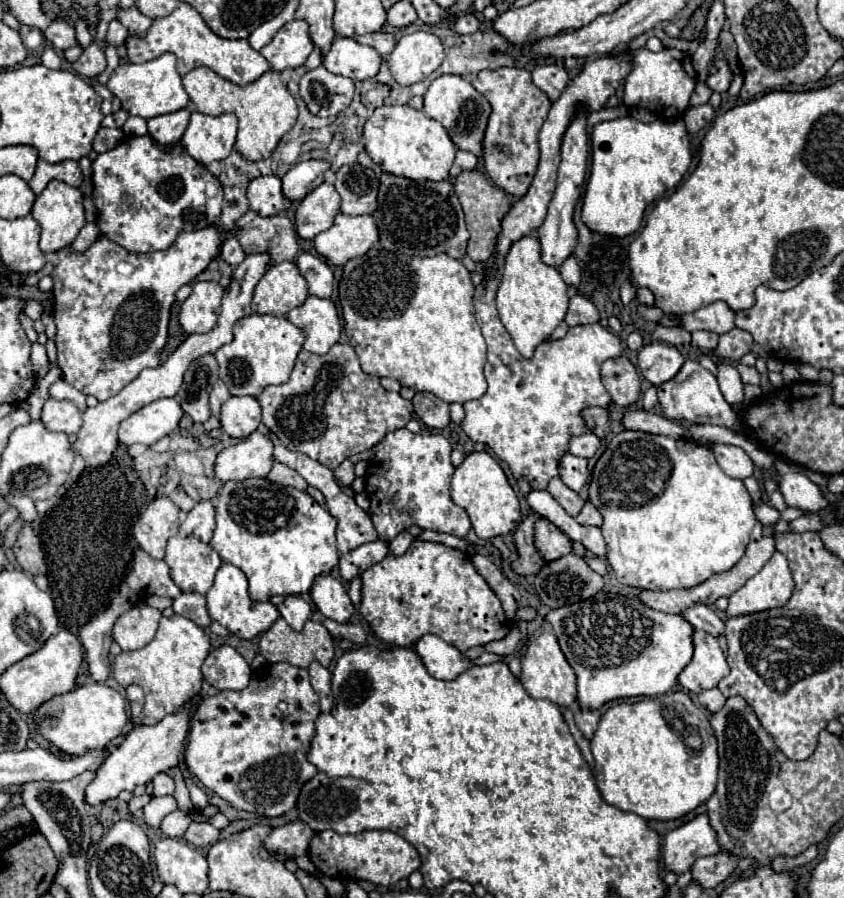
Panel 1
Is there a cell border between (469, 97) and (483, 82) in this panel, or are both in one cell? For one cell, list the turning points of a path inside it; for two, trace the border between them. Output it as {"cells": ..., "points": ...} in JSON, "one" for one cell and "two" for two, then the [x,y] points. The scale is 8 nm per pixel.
{"cells":"two","points":[[469,78],[471,85],[487,98],[492,107],[491,116],[485,131],[485,138],[483,139],[483,158],[481,160]]}

